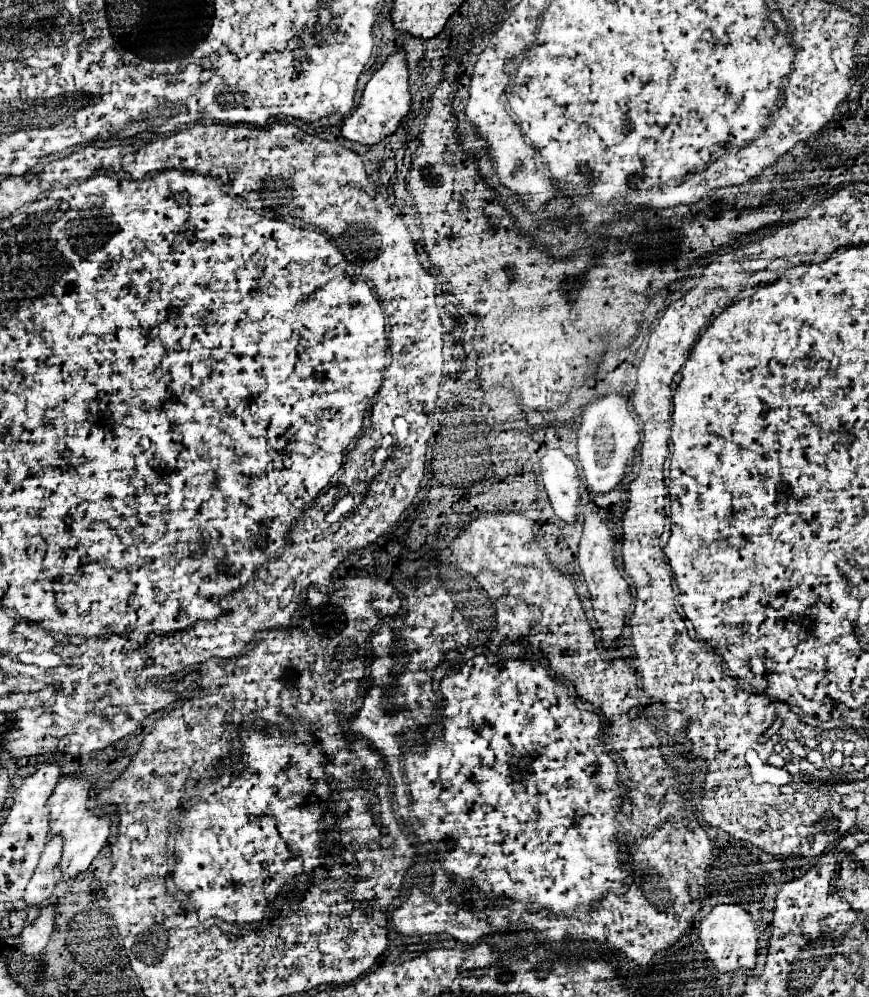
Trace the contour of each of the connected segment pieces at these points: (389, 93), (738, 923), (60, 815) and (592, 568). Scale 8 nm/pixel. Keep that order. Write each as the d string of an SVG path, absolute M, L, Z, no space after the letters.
M404 52L392 54L384 66L368 80L366 90L362 94L362 100L358 108L348 114L342 122L342 136L352 142L360 142L366 146L382 142L386 136L392 136L396 128L400 126L400 120L410 110L410 92L408 92L408 70L406 70L406 58Z
M718 904L702 922L700 922L700 942L716 966L718 972L734 972L738 968L752 970L756 966L758 956L758 940L756 940L756 926L752 916L736 904Z
M64 778L56 784L48 806L50 806L50 834L62 836L64 840L64 852L58 862L58 868L62 870L64 880L78 878L82 872L86 872L92 864L92 860L98 856L98 852L106 846L110 836L110 820L108 816L92 816L86 808L88 804L88 790L90 782L86 778Z
M592 512L584 514L584 536L580 542L578 562L580 562L584 580L590 590L594 618L598 622L598 628L602 630L600 640L602 640L604 648L612 648L614 642L622 636L626 608L630 608L630 604L632 604L632 590L630 590L628 582L622 578L622 574L618 572L618 568L614 566L614 538L598 514L592 514Z

